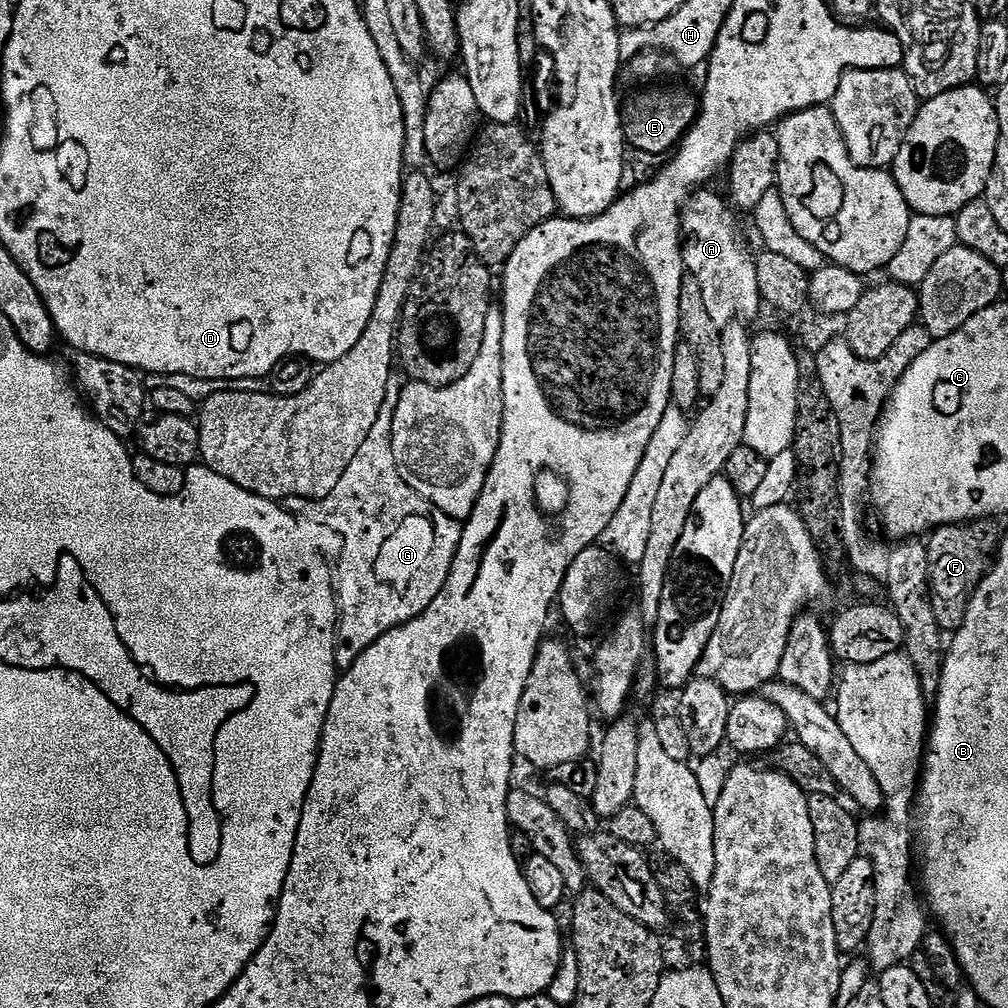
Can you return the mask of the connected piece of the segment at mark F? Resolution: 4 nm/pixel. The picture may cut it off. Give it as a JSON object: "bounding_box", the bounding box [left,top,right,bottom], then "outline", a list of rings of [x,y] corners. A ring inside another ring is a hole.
{"bounding_box":[928,518,1001,633],"outline":[[[996,518],[969,520],[966,524],[946,524],[931,533],[928,545],[928,582],[932,586],[934,618],[945,633],[959,633],[968,619],[968,607],[976,595],[976,588],[994,563],[1001,539],[1001,521]]]}

